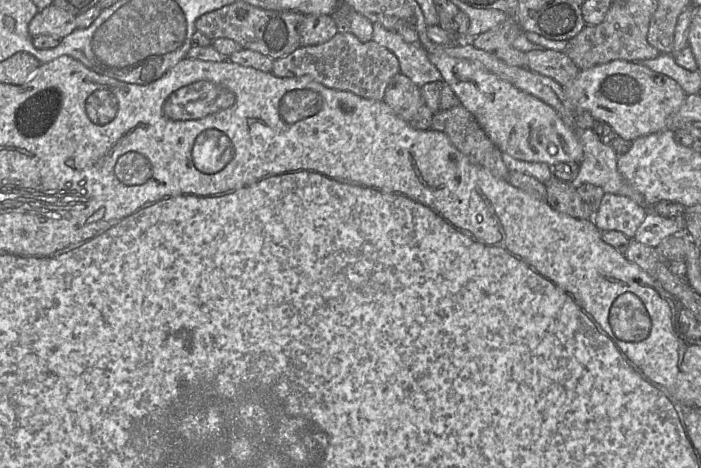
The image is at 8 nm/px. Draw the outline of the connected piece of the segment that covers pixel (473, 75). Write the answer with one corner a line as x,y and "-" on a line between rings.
428,53
428,58
459,98
460,104
477,120
492,143
515,159
554,166
562,162
580,163
583,146
558,113
540,99
471,61

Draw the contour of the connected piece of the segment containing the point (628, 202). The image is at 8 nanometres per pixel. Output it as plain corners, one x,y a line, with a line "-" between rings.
605,193
592,219
601,231
620,231
633,239
647,212
646,206
627,196

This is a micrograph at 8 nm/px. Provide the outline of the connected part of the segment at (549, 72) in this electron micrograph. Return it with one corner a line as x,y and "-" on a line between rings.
542,49
531,50
526,55
526,68
532,72
550,77
560,85
570,83
580,72
580,69
565,52

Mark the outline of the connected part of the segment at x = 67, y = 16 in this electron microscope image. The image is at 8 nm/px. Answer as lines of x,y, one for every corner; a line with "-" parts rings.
53,4
39,11
28,26
32,38
50,35
62,39
76,29
76,16

